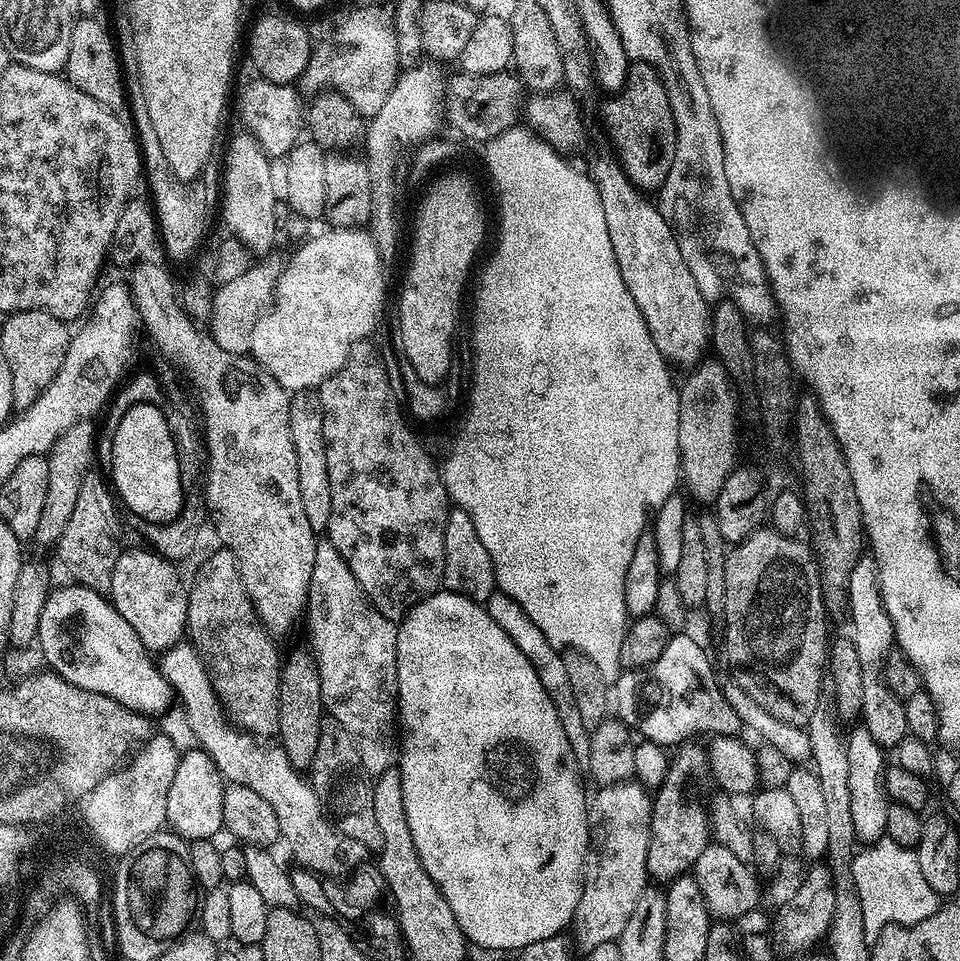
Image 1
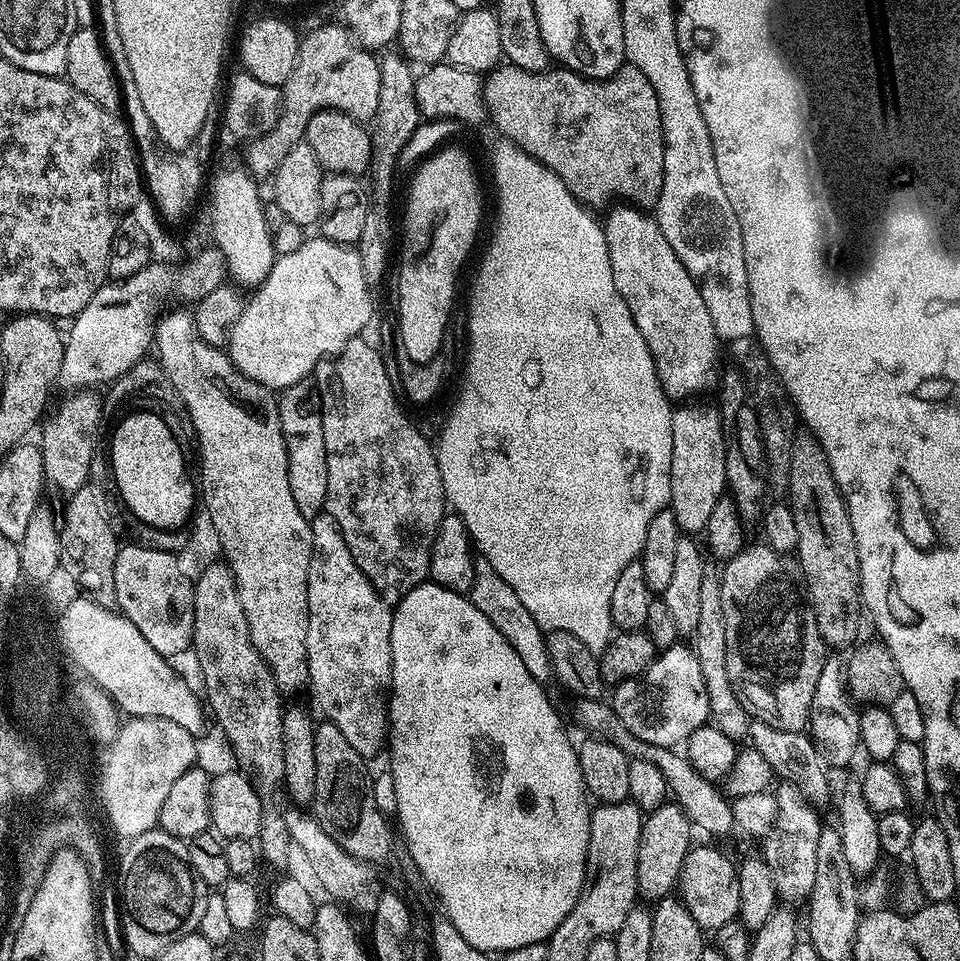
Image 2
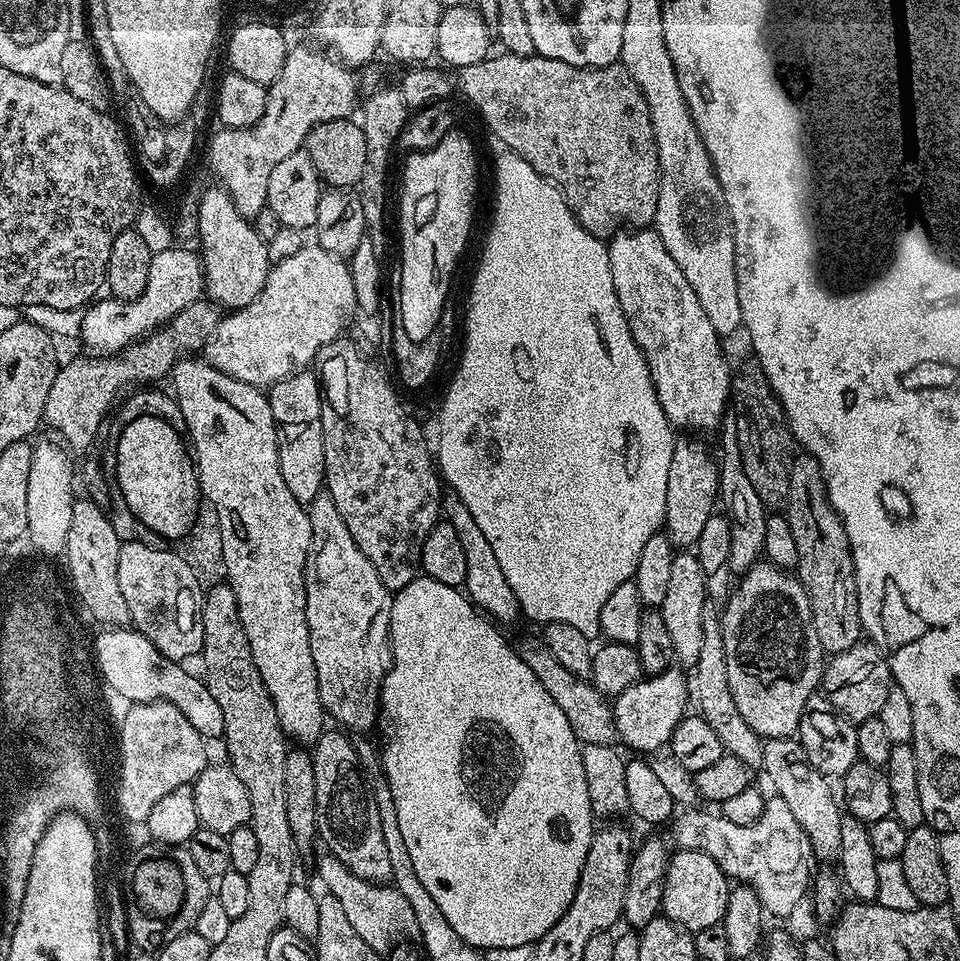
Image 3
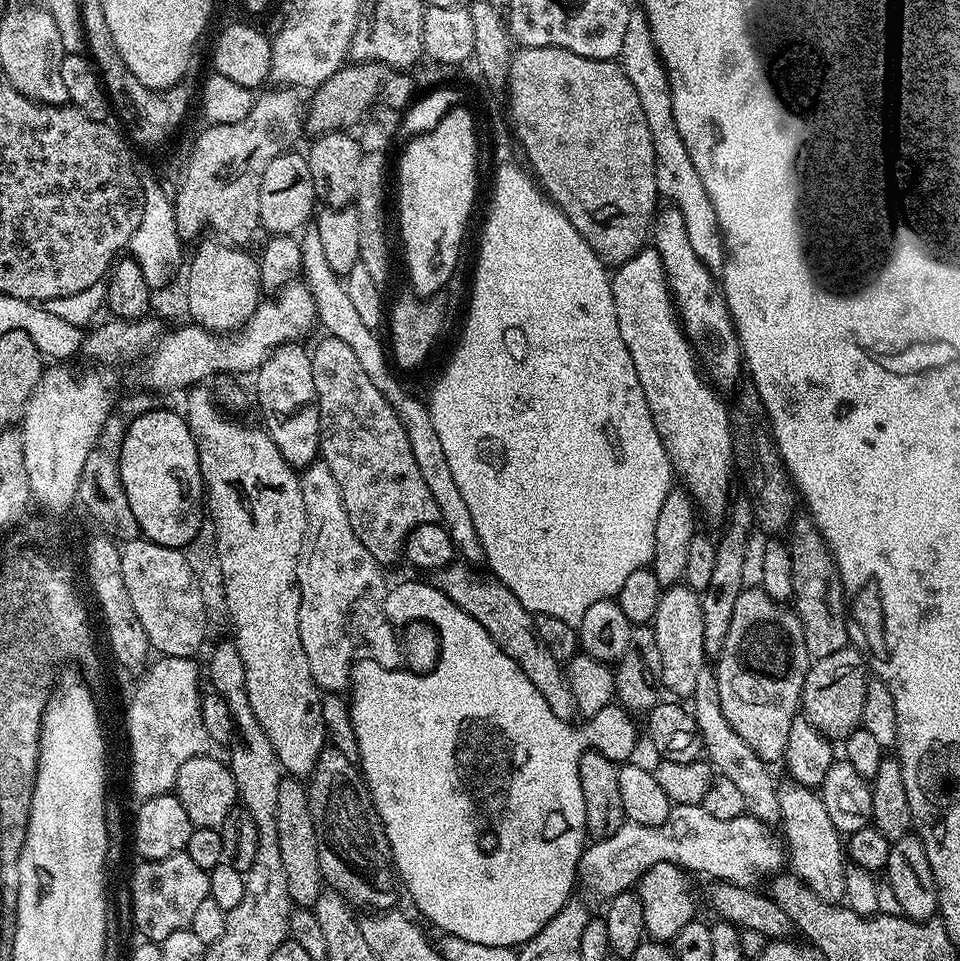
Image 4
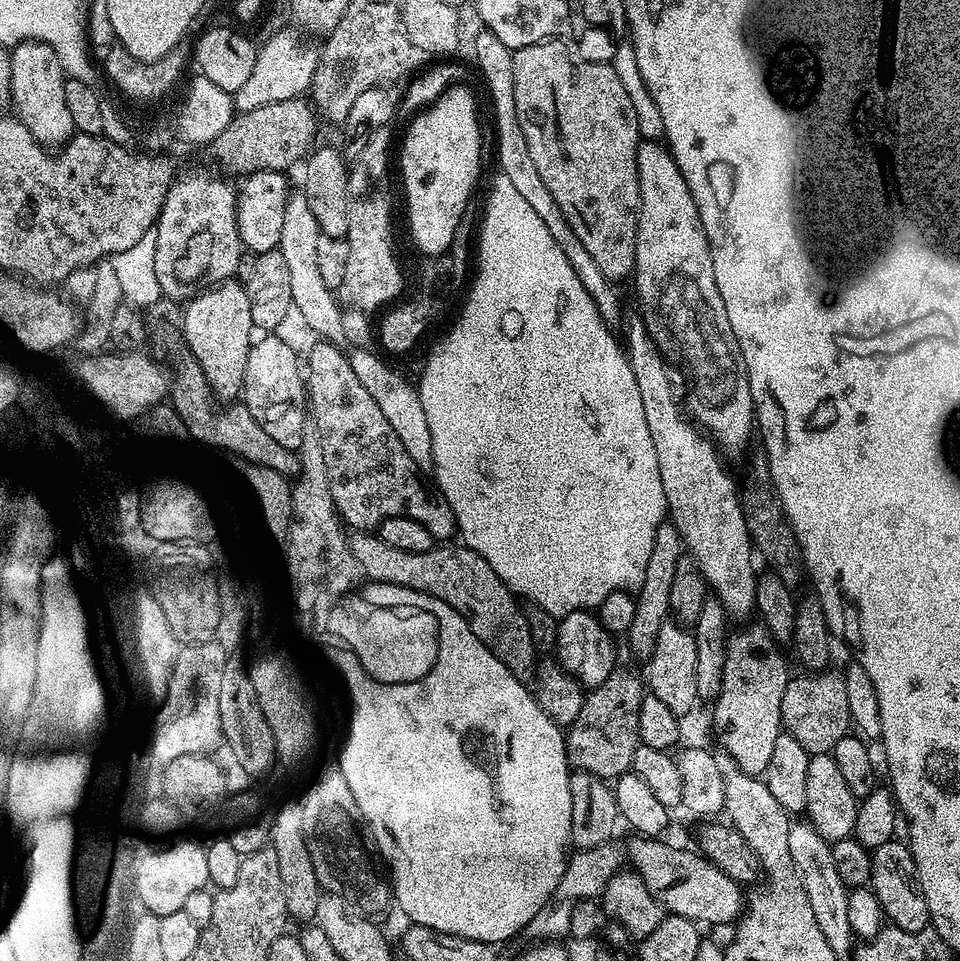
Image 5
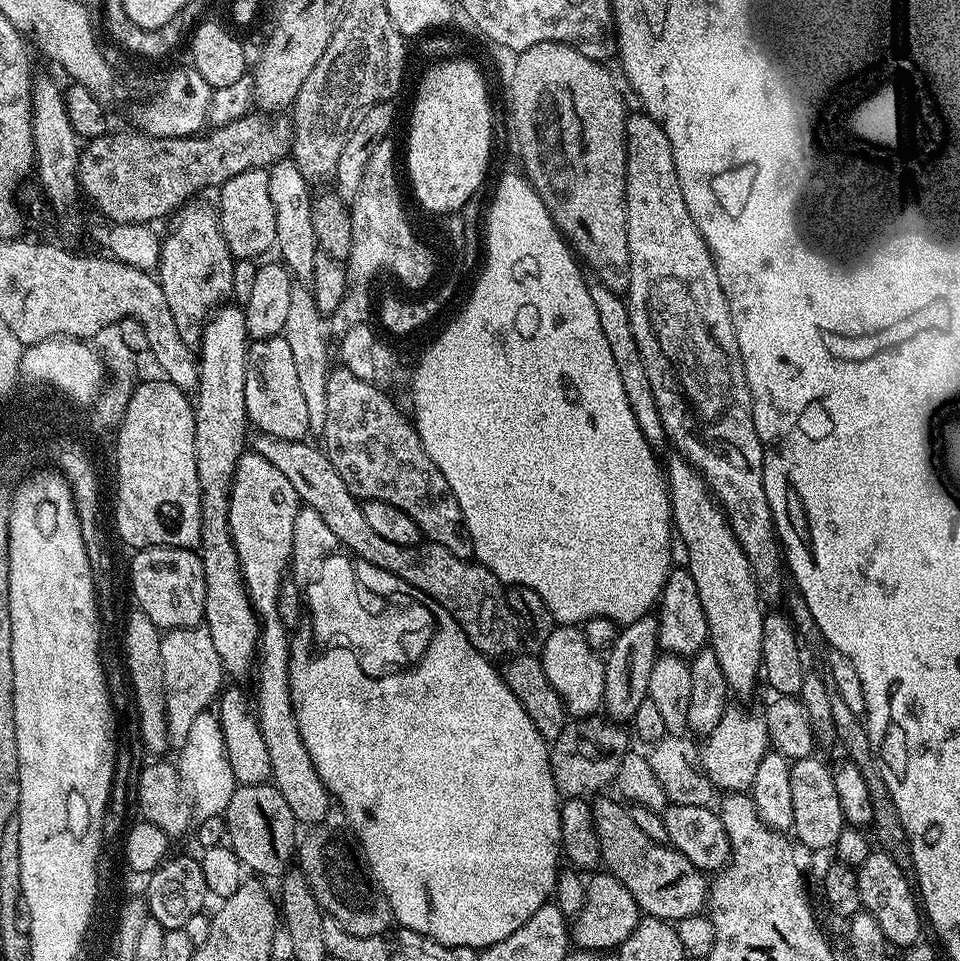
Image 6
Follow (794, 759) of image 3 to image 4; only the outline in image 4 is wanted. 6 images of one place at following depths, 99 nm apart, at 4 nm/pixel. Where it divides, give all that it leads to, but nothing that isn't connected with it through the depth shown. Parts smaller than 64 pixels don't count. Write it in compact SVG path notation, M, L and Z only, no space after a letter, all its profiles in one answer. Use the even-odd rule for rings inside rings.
M795 782L781 783L778 788L780 820L784 824L782 838L787 844L786 852L790 857L790 868L799 876L818 898L830 904L840 904L846 890L846 844L842 834L830 822L826 806L822 806L819 795L813 789Z

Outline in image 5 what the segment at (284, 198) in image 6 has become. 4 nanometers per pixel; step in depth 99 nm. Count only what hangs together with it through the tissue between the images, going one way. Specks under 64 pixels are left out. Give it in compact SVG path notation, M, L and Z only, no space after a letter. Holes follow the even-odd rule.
M293 191L288 197L286 219L282 224L282 238L278 249L286 258L290 269L292 303L295 311L300 311L305 322L320 335L317 337L328 342L340 342L346 336L344 312L337 293L326 284L326 278L322 278L322 273L318 270L318 238L321 235L318 218L314 218L314 210L310 210L310 202L304 197L303 191Z

